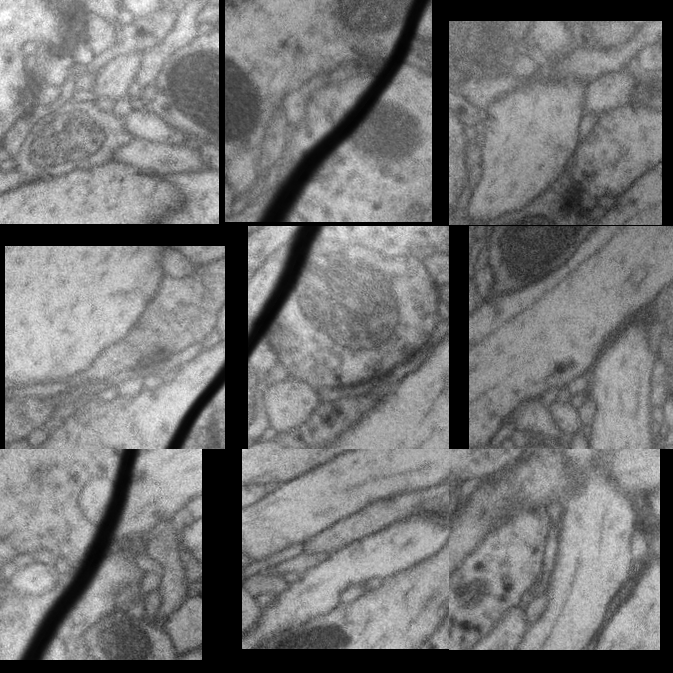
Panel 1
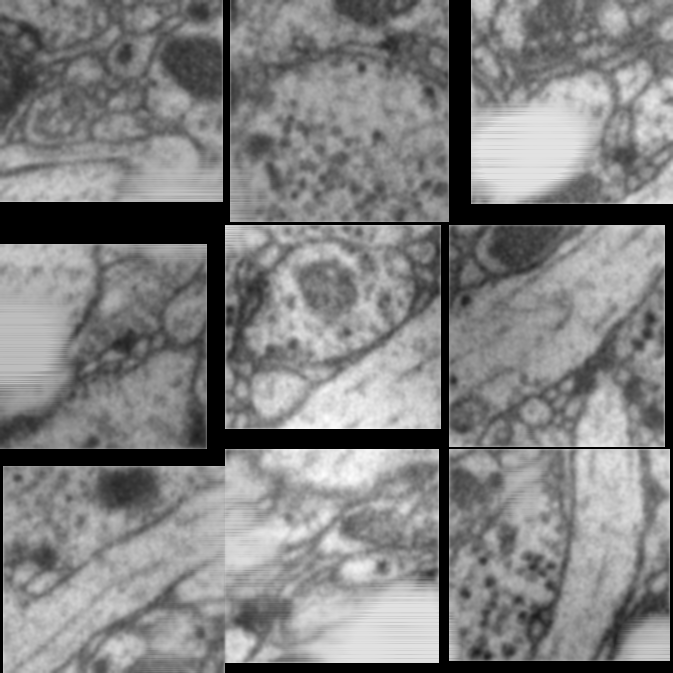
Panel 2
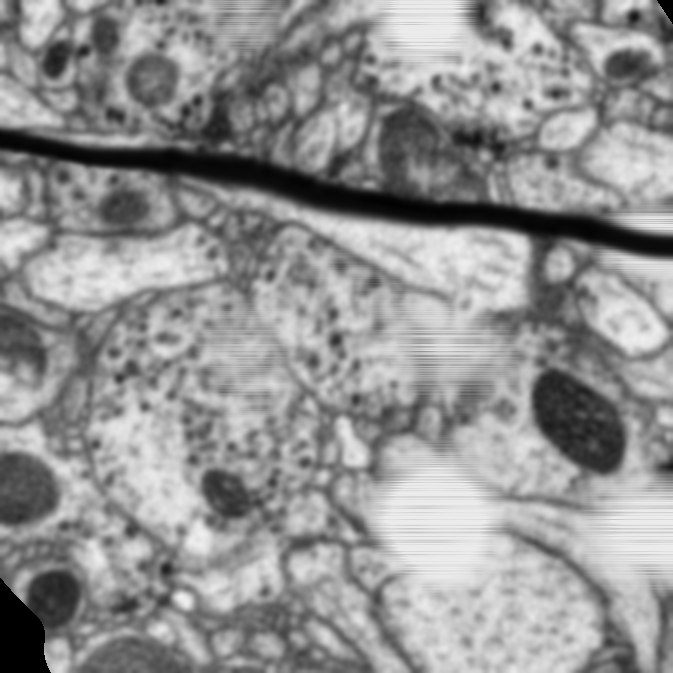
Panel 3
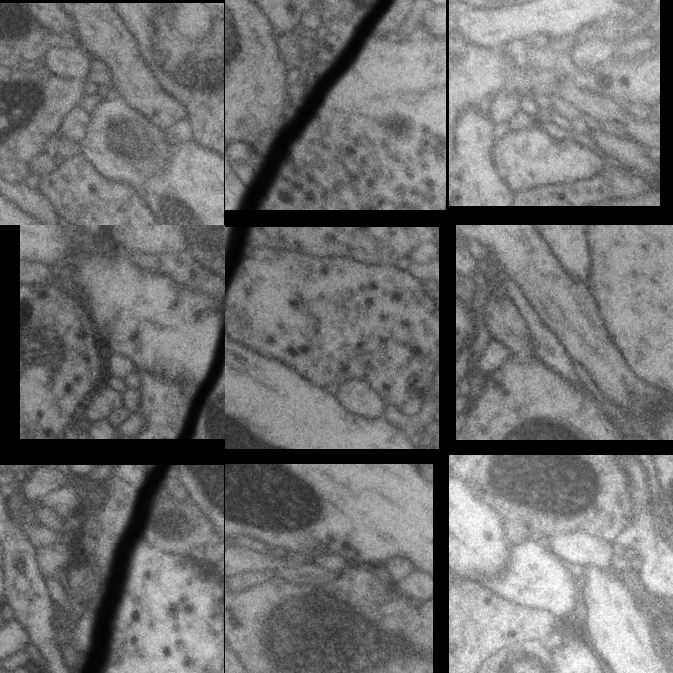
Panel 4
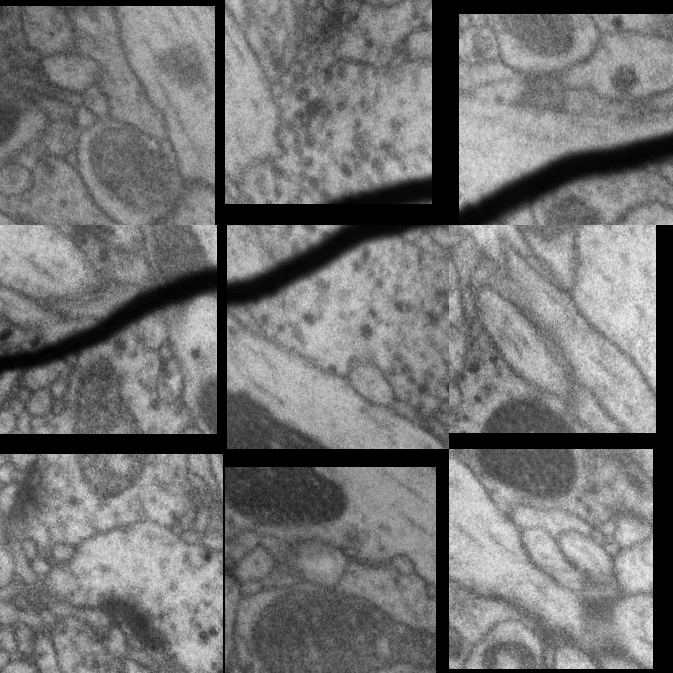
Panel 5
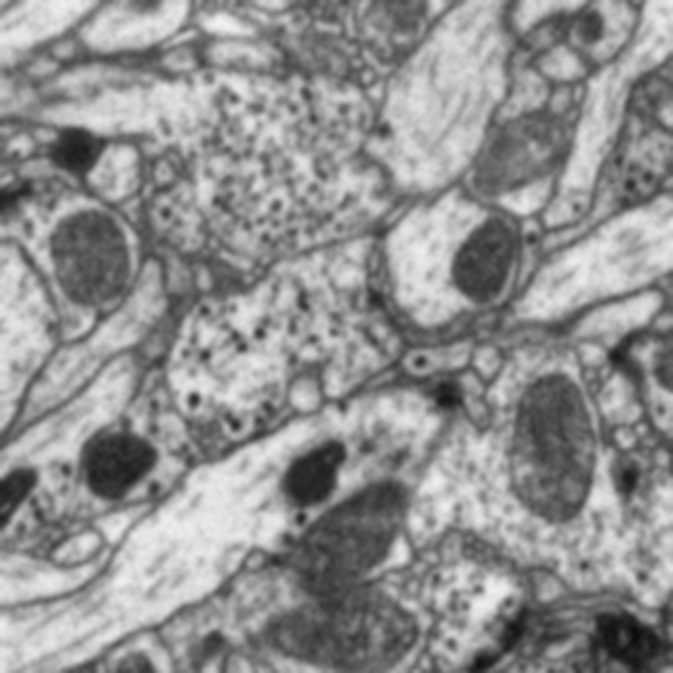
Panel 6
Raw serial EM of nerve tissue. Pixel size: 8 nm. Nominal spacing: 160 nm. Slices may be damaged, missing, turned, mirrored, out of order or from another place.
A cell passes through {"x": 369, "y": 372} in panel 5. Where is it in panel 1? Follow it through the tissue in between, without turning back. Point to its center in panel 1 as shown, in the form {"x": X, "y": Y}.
{"x": 288, "y": 402}

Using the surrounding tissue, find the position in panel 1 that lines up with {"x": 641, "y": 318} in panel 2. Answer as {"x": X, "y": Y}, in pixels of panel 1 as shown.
{"x": 662, "y": 316}

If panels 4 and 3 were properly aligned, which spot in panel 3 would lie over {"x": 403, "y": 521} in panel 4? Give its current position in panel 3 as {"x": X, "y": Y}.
{"x": 533, "y": 285}

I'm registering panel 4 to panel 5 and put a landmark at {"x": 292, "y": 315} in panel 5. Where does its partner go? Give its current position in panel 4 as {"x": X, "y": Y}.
{"x": 274, "y": 337}

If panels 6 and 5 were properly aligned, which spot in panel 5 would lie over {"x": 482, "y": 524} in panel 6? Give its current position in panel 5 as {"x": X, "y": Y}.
{"x": 181, "y": 512}

